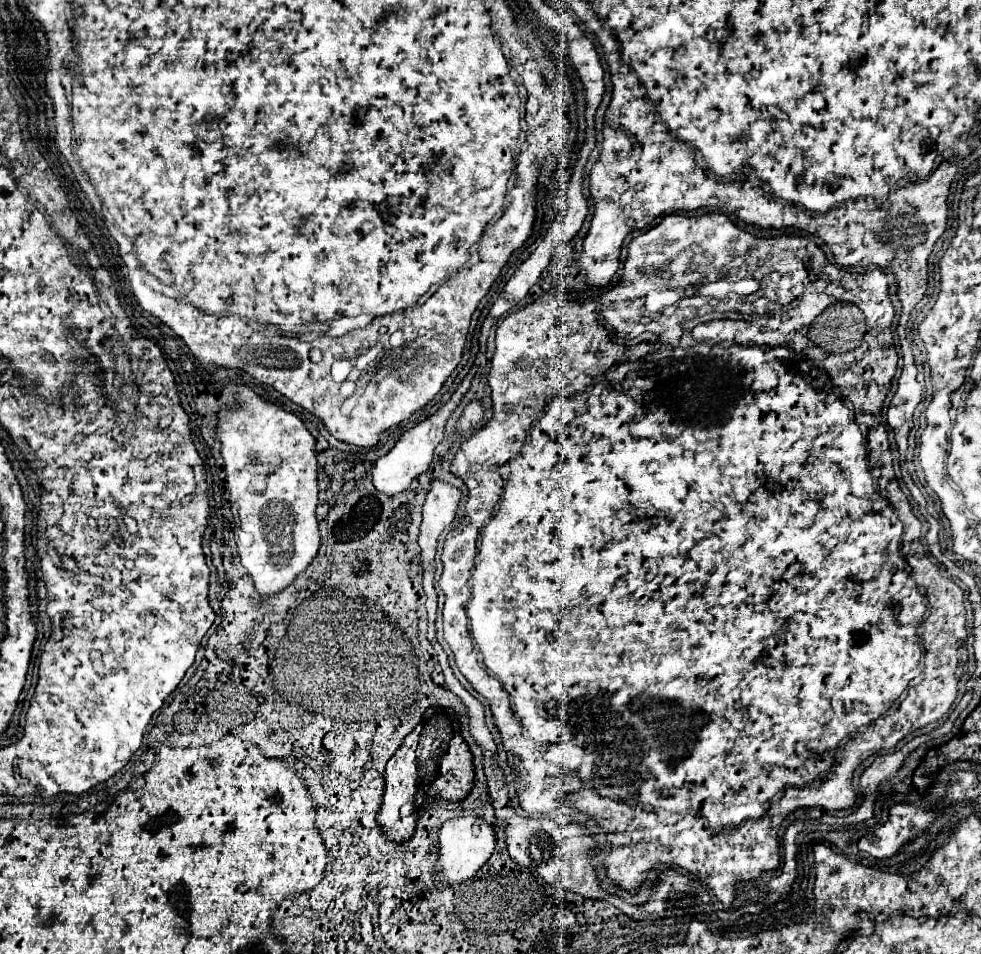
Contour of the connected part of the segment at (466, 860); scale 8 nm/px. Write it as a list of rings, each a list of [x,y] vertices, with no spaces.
[[[467,815],[467,817],[455,817],[443,823],[439,831],[439,843],[441,843],[441,857],[439,857],[439,871],[443,873],[441,883],[457,883],[465,881],[475,875],[477,869],[485,865],[485,861],[491,857],[495,849],[495,827],[487,823],[481,817]]]

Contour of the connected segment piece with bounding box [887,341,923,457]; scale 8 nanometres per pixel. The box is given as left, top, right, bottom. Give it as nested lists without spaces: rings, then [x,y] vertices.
[[[901,341],[903,371],[899,381],[897,381],[897,391],[889,403],[889,409],[887,409],[887,421],[895,433],[895,441],[899,445],[901,457],[907,455],[907,437],[909,437],[909,431],[913,427],[913,411],[915,411],[915,407],[923,395],[921,383],[917,381],[912,351],[907,349],[908,344]]]

